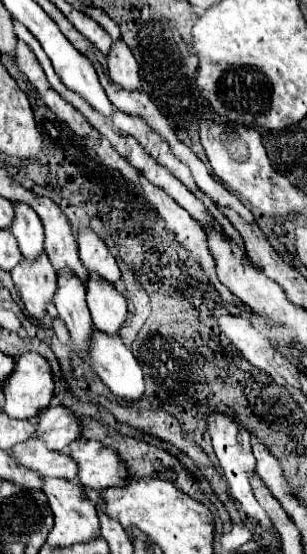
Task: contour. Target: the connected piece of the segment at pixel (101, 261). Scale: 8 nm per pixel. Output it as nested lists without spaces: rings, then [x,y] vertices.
[[[83,229],[77,233],[79,243],[79,257],[89,273],[107,279],[107,283],[117,283],[121,279],[121,271],[117,267],[115,257],[109,253],[103,239],[93,233],[91,229]]]

